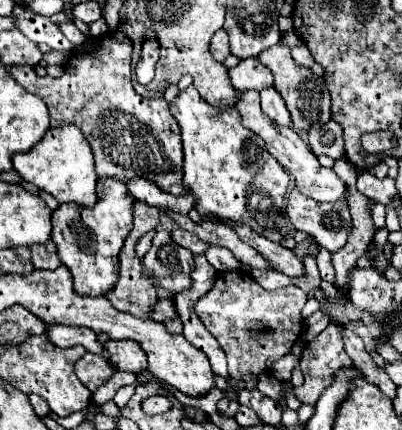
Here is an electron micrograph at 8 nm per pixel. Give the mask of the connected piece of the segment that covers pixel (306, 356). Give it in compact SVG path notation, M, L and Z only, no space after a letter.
M330 323L316 339L304 345L300 357L304 385L294 389L300 403L314 405L320 393L332 385L332 373L344 369L344 365L352 365L352 359L344 351L342 333L344 329L338 323Z

